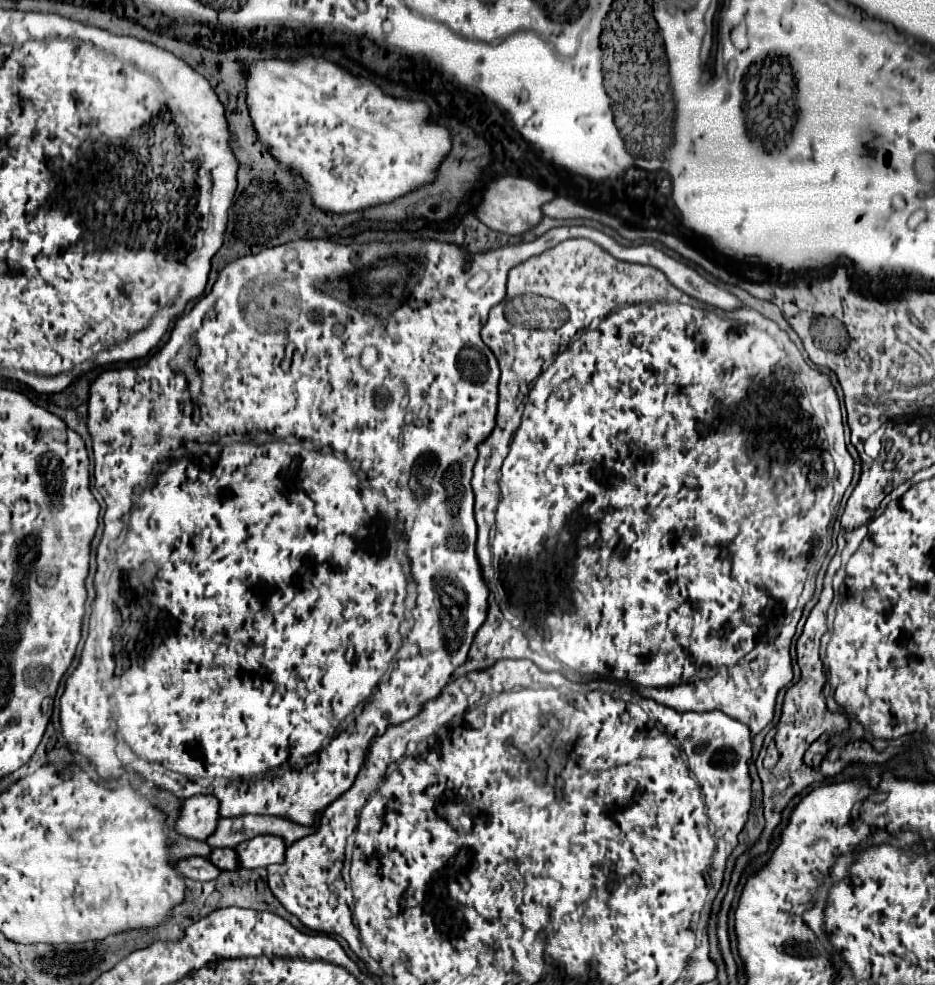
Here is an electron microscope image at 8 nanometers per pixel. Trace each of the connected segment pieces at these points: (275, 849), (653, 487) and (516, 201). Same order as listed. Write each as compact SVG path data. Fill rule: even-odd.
M261 835L243 841L241 845L235 847L235 851L241 869L257 869L257 867L267 867L271 863L283 863L285 843L281 841L281 837Z
M569 239L569 241L559 243L557 247L545 251L545 253L533 257L533 259L529 259L529 261L517 265L513 271L509 271L507 297L505 297L503 303L499 303L497 307L491 309L489 321L485 323L485 327L483 327L483 331L481 331L481 337L483 337L485 345L495 353L495 357L497 357L497 361L499 361L499 369L501 369L501 379L499 379L499 411L497 411L497 425L495 425L495 429L493 429L491 435L477 447L479 457L477 457L477 463L475 463L475 475L473 475L471 485L473 485L473 493L475 493L475 519L477 519L477 525L479 525L477 553L481 553L481 557L485 557L485 541L489 541L489 529L495 525L493 567L495 567L495 571L497 571L497 575L499 575L499 583L501 583L501 585L513 585L513 587L517 587L517 593L521 593L521 589L525 589L525 585L529 585L529 593L527 593L527 597L525 597L527 601L525 601L525 599L517 599L517 597L519 597L517 593L505 593L507 599L509 599L509 605L515 609L515 617L519 617L519 625L511 625L509 621L505 621L505 617L503 617L499 605L491 599L487 619L485 619L485 623L479 627L479 631L477 631L477 635L475 635L475 641L473 641L471 651L469 651L467 665L461 665L461 667L453 673L453 679L457 679L459 675L467 675L469 671L487 669L487 667L495 665L499 659L529 658L529 661L533 661L539 669L545 669L545 673L563 673L563 675L569 677L571 681L589 681L589 679L595 679L595 677L597 677L597 679L609 679L609 669L613 669L613 677L615 677L615 679L631 681L631 683L635 683L635 685L641 685L641 687L643 687L643 697L645 697L645 689L649 689L649 699L653 699L653 701L657 701L657 703L661 703L661 705L673 707L675 711L713 711L713 709L719 709L719 711L723 711L725 715L729 715L729 717L741 721L743 725L747 725L749 731L751 731L753 735L759 733L759 731L773 719L775 697L777 697L779 689L785 687L785 685L793 679L793 669L791 669L791 655L789 650L797 623L804 609L803 607L811 600L805 599L805 597L812 597L815 590L814 585L813 588L808 587L810 586L809 583L804 586L805 579L807 575L809 575L809 568L812 574L808 576L807 580L810 578L813 582L818 570L816 567L811 567L811 558L809 555L811 555L811 553L828 553L831 548L830 527L837 517L839 501L841 501L845 489L849 487L851 477L853 477L853 457L849 455L847 445L845 445L840 403L835 388L831 381L829 381L829 377L808 366L803 359L799 359L799 353L801 351L799 351L795 343L791 341L788 333L781 329L775 321L744 305L739 309L753 311L753 313L757 315L755 321L759 323L759 325L757 325L759 329L757 329L755 325L743 323L741 319L731 319L731 317L723 315L723 313L733 313L733 311L726 312L719 310L718 308L714 308L688 296L682 291L677 291L677 289L667 281L665 273L661 273L659 269L655 269L655 267L651 267L651 265L619 261L619 259L611 257L605 249L601 249L599 245L595 245L595 243L589 241L589 239ZM795 375L799 375L799 379L801 379L801 383L803 383L805 389L801 389L801 387L795 385ZM525 397L527 397L527 403L525 403L525 409L523 409L521 425L519 425L519 429L517 429L519 405L521 405L521 401L525 401Z
M505 175L487 185L487 189L483 193L483 201L481 201L479 209L475 211L475 215L493 231L501 231L507 235L523 235L539 225L539 221L543 219L541 207L547 201L553 201L553 197L555 197L553 191L539 187L531 179Z

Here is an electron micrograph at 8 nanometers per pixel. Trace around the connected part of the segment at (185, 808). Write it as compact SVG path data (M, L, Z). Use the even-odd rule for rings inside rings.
M195 795L181 803L179 815L175 819L175 831L193 839L207 839L219 819L219 803L211 795Z

